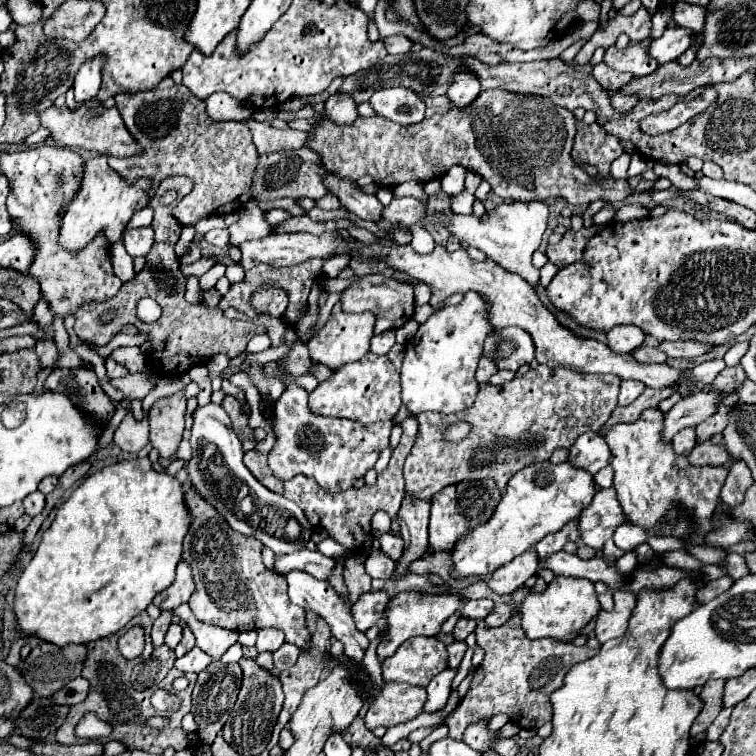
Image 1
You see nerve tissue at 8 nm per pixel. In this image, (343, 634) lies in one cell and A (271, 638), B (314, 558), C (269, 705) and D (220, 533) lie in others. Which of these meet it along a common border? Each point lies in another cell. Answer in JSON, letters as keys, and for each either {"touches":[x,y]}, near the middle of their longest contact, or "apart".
{"A":"apart","B":{"touches":[305,572]},"C":"apart","D":{"touches":[289,597]}}

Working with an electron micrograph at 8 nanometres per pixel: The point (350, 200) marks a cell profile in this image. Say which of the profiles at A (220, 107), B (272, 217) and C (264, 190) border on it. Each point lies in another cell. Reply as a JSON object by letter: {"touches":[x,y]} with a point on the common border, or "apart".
{"A":"apart","B":"apart","C":{"touches":[324,183]}}

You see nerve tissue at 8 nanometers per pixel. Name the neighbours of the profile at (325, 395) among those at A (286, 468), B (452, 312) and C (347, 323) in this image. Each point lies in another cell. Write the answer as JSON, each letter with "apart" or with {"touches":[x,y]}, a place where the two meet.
{"A":{"touches":[342,417]},"B":{"touches":[400,388]},"C":{"touches":[351,361]}}

